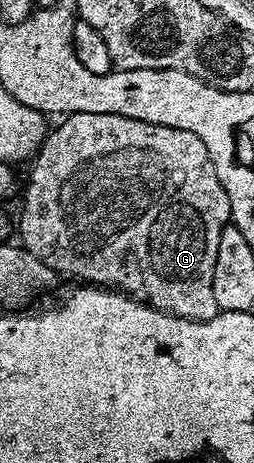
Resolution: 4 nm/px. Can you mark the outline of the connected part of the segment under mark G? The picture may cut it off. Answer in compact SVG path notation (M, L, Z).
M76 113L65 116L58 128L51 130L46 140L33 156L34 168L30 171L30 184L26 187L26 200L22 203L22 216L16 219L16 235L21 246L26 248L32 257L36 257L44 265L48 265L59 276L71 275L86 285L97 285L107 289L117 289L127 295L133 295L149 307L175 315L181 319L192 321L208 321L218 315L216 293L212 293L212 273L216 269L216 249L220 245L220 233L231 222L228 193L224 193L224 185L220 185L220 177L216 177L216 169L212 165L212 157L196 137L196 133L188 133L184 129L172 129L164 125L152 125L148 121L136 121L132 117L120 117L112 113Z

